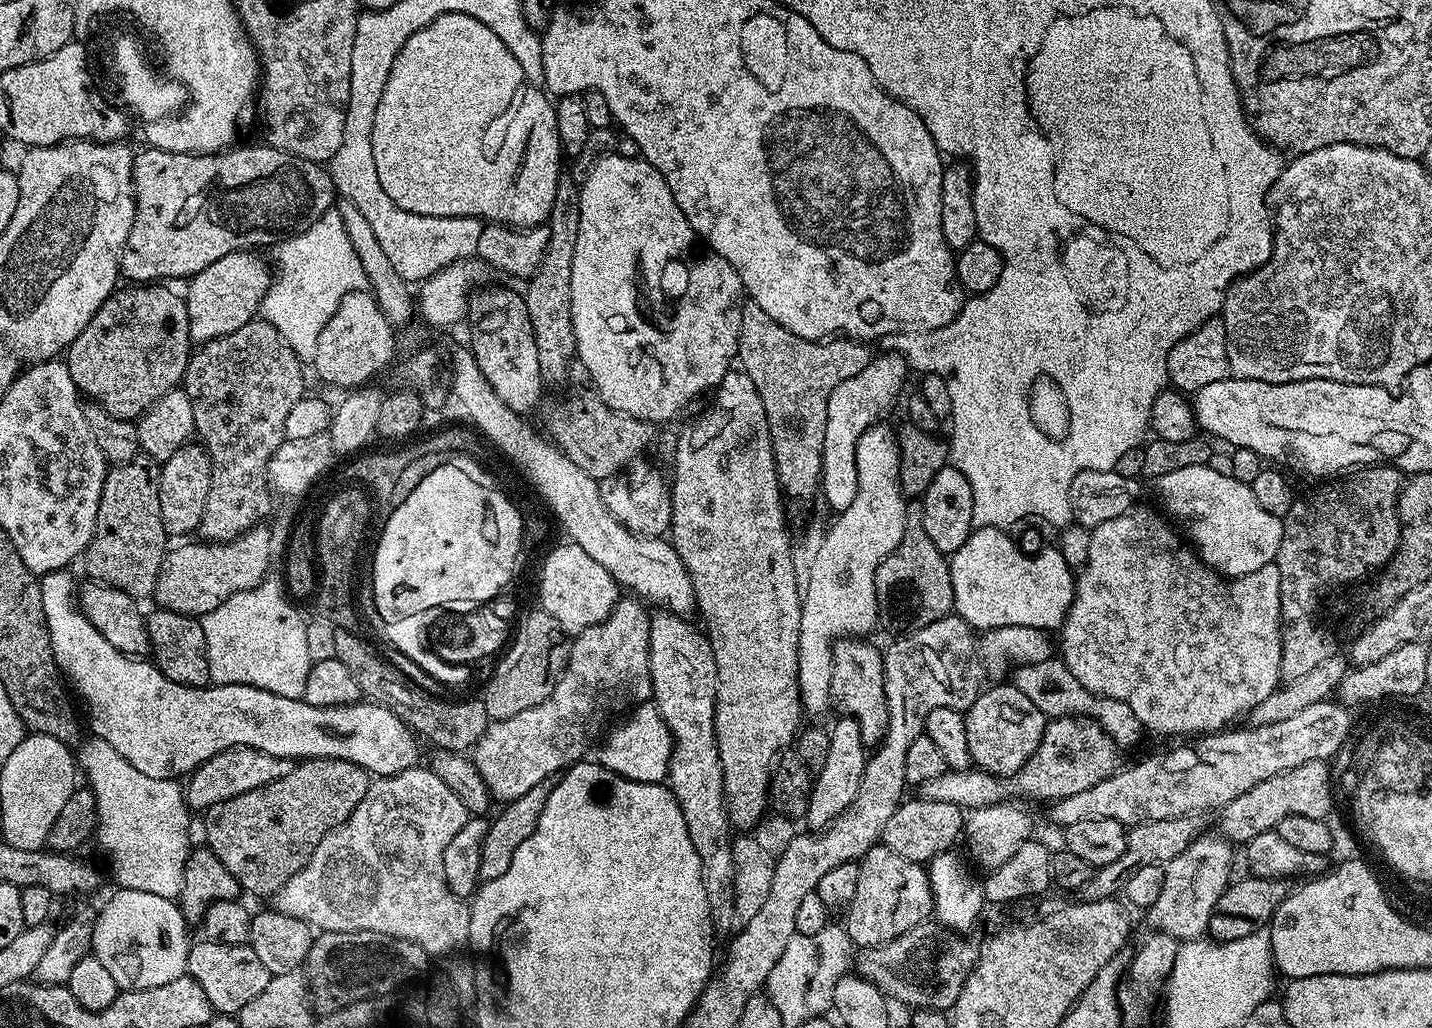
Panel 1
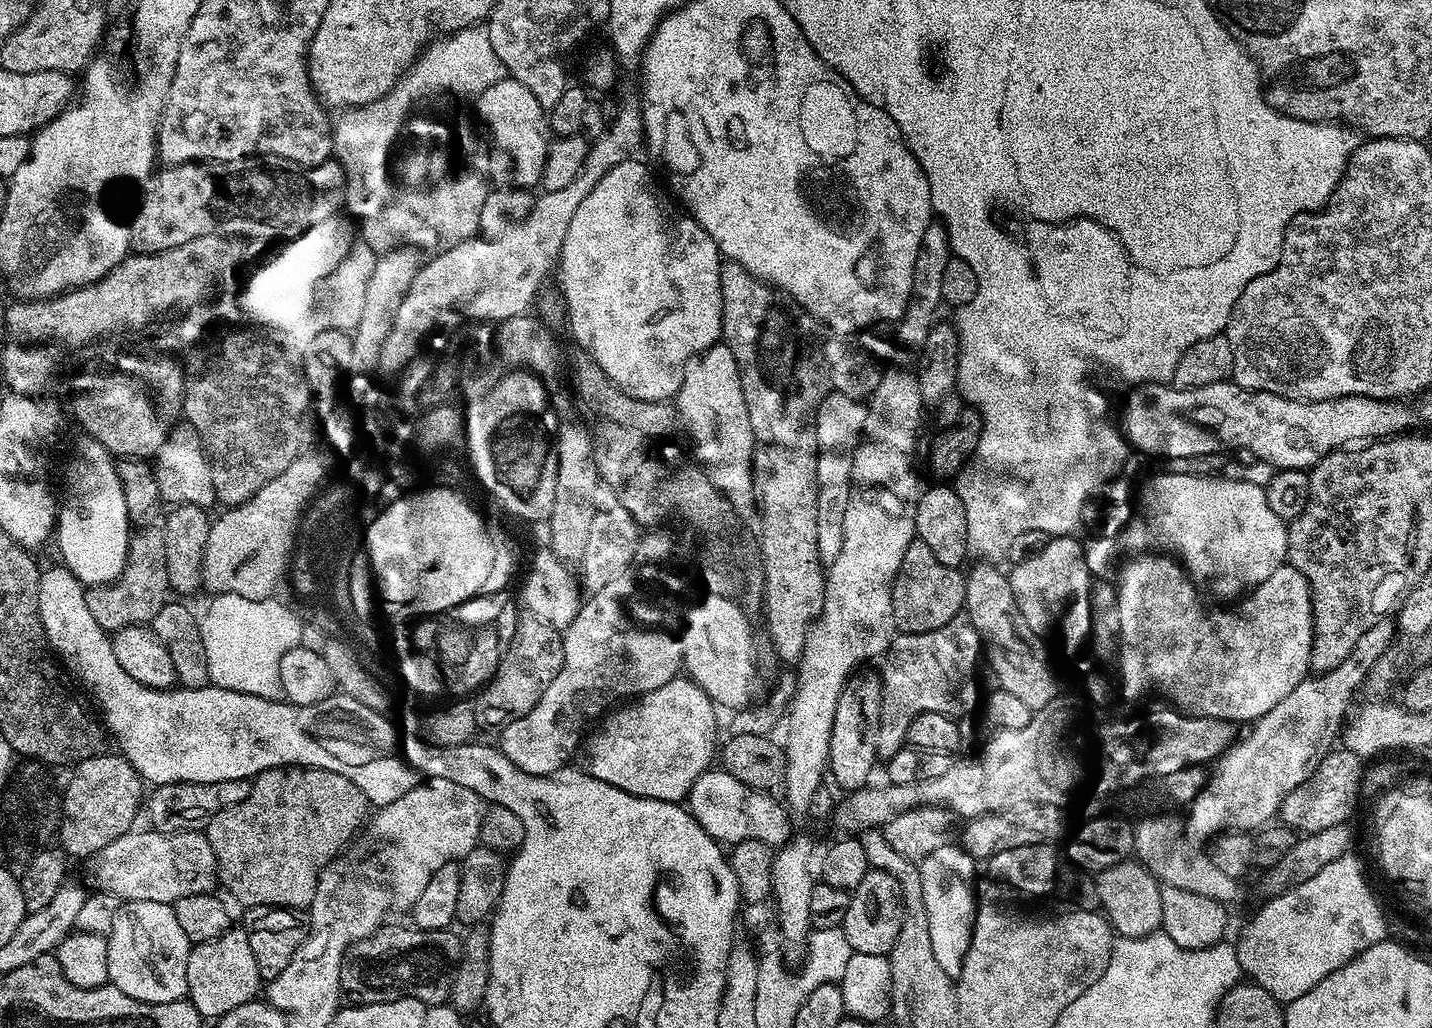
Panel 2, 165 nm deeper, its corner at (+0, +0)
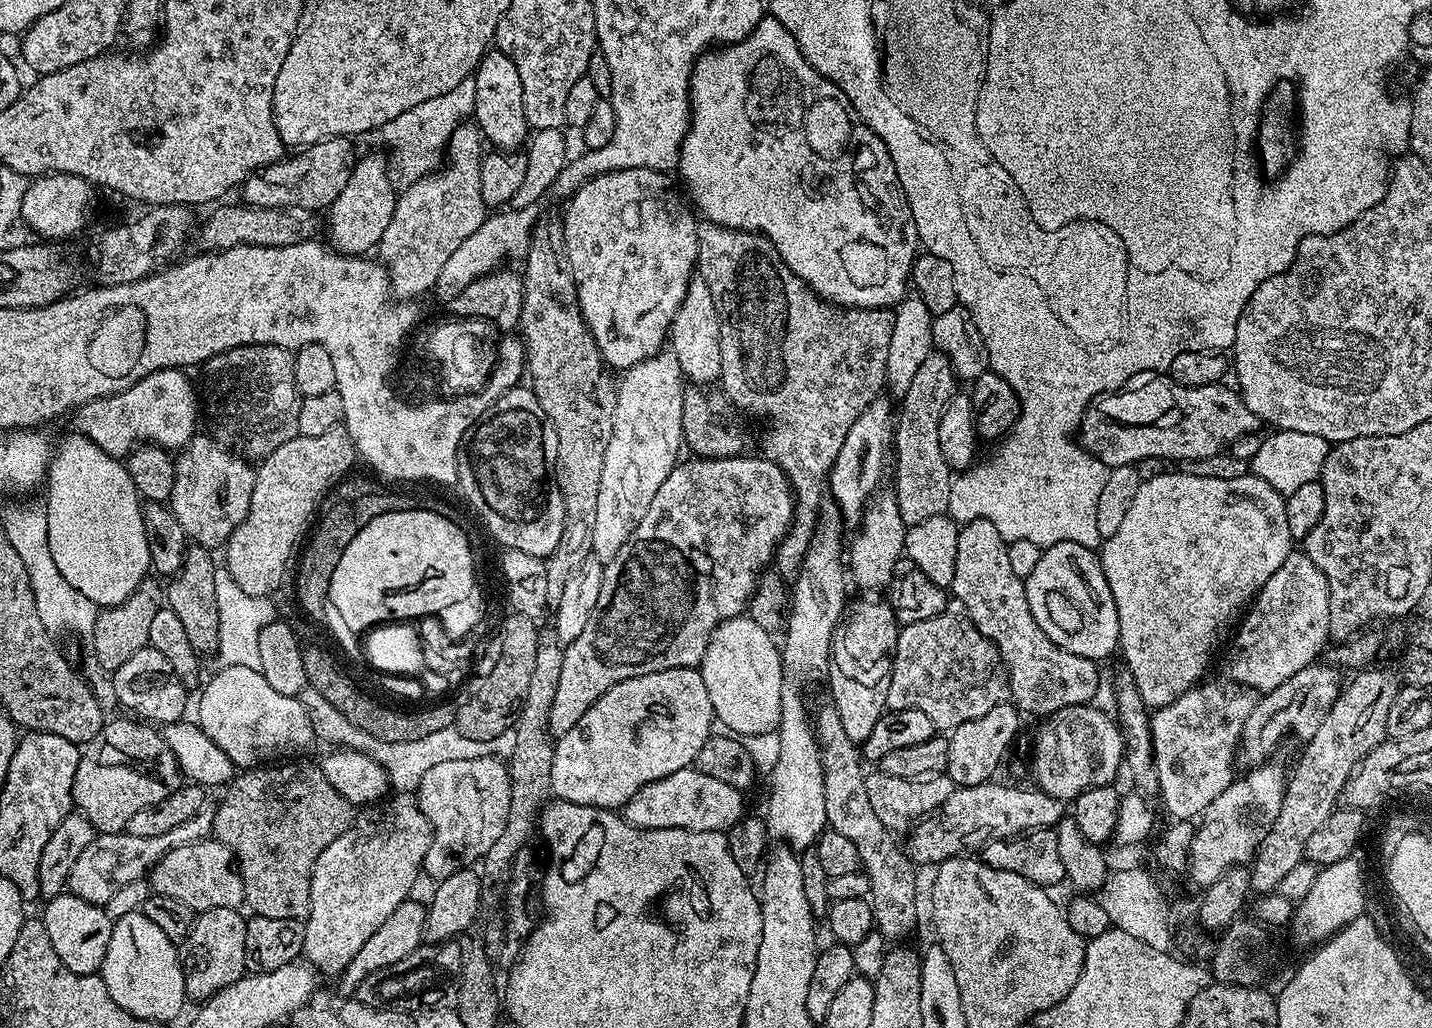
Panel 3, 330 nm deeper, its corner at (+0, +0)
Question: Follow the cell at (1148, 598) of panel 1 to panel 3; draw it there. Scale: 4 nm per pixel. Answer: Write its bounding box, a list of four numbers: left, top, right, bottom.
[1227,550,1330,694]

